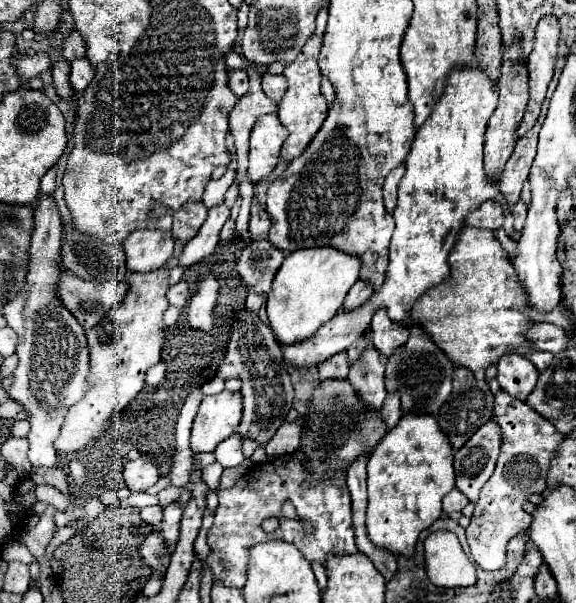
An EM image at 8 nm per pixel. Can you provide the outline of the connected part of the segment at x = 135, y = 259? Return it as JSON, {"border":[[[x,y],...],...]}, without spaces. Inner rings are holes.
{"border":[[[133,231],[123,242],[129,271],[155,271],[173,255],[171,231]]]}

